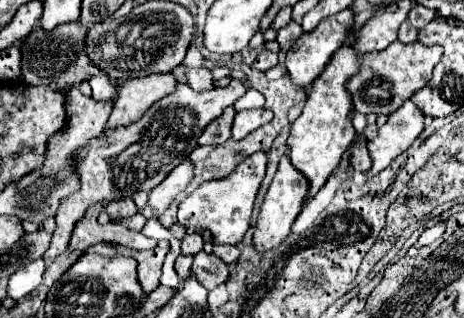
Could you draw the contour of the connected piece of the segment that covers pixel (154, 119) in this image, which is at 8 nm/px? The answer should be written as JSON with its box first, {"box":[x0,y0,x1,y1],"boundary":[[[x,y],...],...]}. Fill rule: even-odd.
{"box":[42,79,246,263],"boundary":[[[232,79],[226,87],[216,87],[202,93],[196,93],[188,85],[180,83],[180,91],[154,103],[138,123],[120,127],[118,131],[106,131],[106,135],[96,137],[82,147],[82,151],[78,151],[78,175],[82,179],[82,187],[70,195],[70,199],[62,201],[56,215],[54,239],[42,259],[52,263],[60,253],[66,251],[70,231],[90,203],[106,203],[110,199],[122,199],[122,195],[132,197],[134,191],[150,191],[150,187],[156,187],[174,169],[174,165],[180,165],[188,153],[198,147],[196,141],[198,135],[202,135],[202,127],[206,127],[210,119],[222,115],[222,111],[244,93],[246,85],[240,79]]]}

